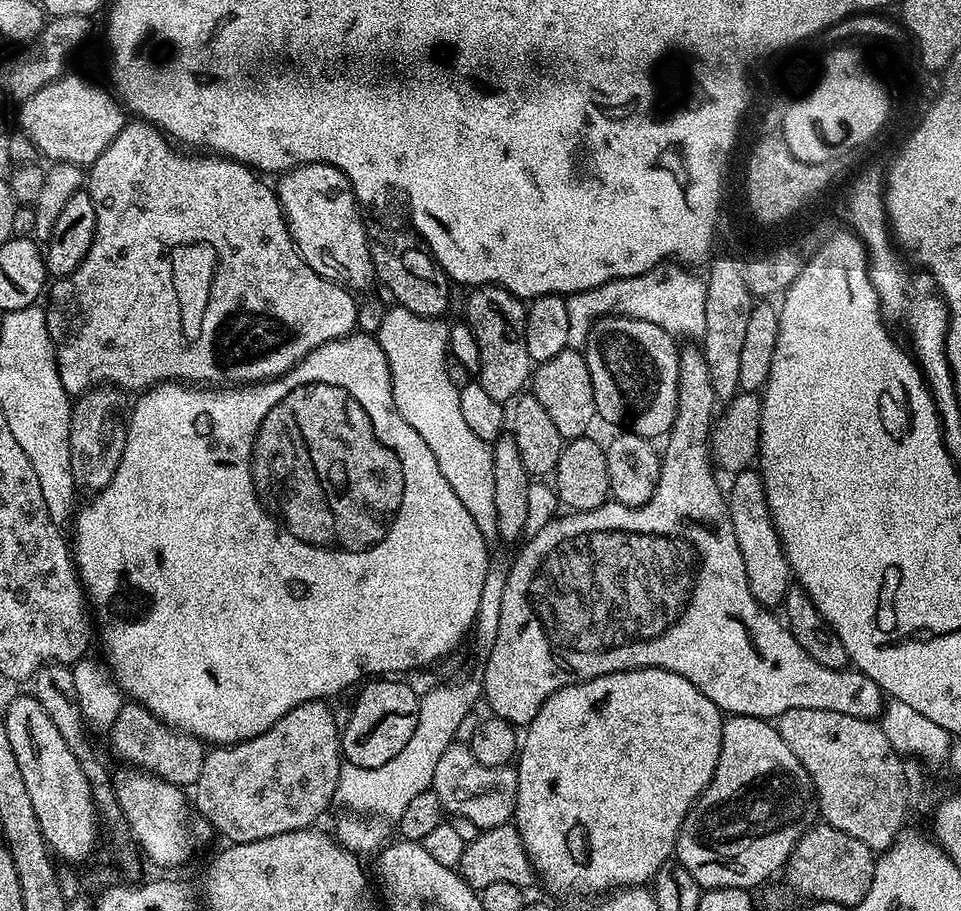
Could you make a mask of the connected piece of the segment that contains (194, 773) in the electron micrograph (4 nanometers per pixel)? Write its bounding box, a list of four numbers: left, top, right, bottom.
[110,702,206,786]

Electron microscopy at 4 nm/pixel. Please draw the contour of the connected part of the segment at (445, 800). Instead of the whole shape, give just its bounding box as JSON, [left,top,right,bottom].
[431,742,516,830]

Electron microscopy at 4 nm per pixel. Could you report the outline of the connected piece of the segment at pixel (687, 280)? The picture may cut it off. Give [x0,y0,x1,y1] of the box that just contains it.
[566,262,707,349]

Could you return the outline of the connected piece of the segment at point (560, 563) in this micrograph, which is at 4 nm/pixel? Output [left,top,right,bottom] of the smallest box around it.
[482,343,886,726]

